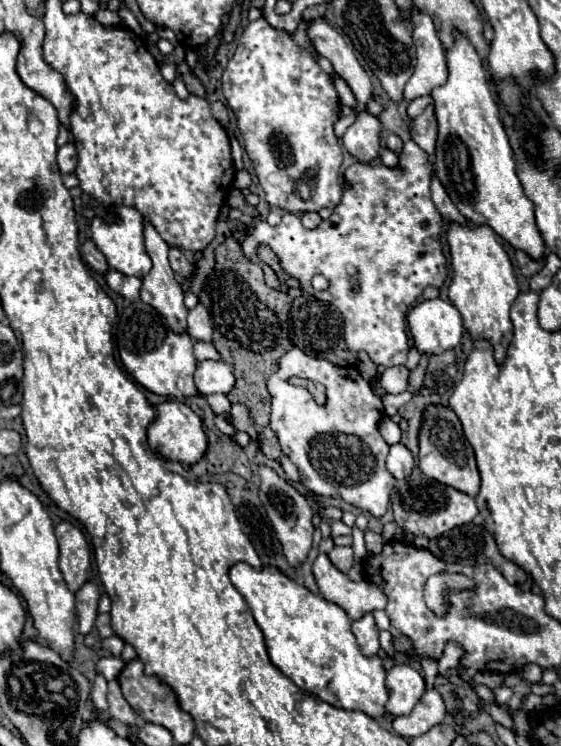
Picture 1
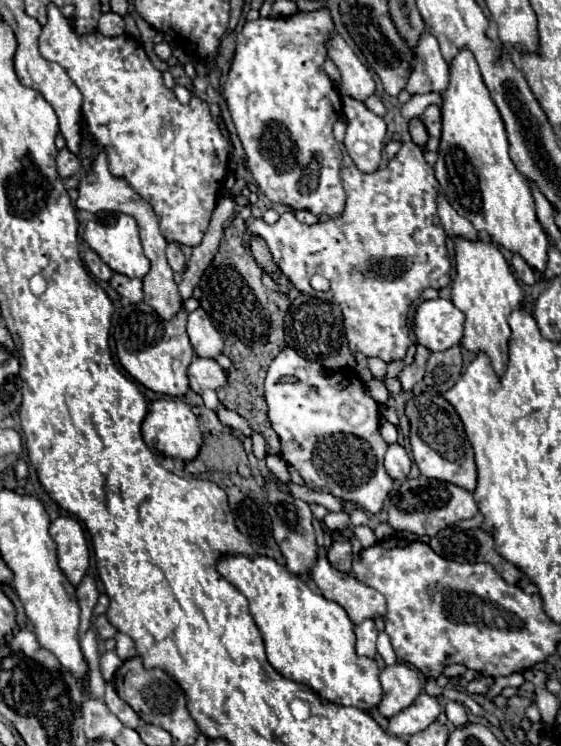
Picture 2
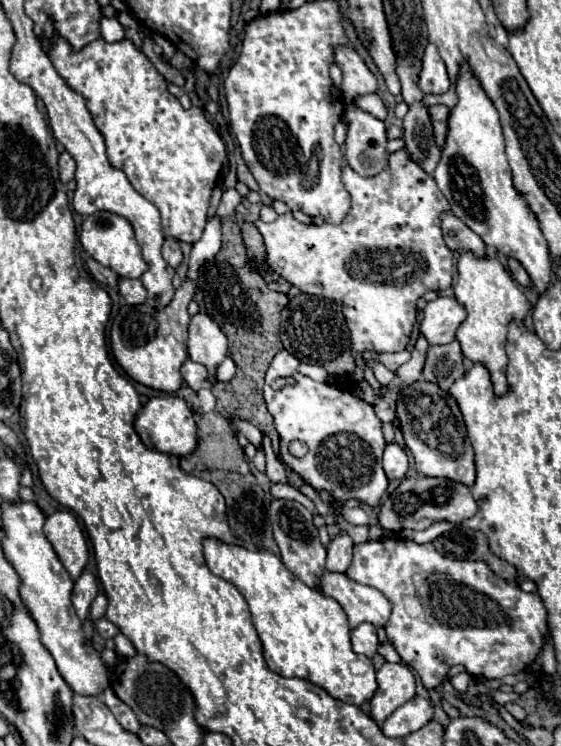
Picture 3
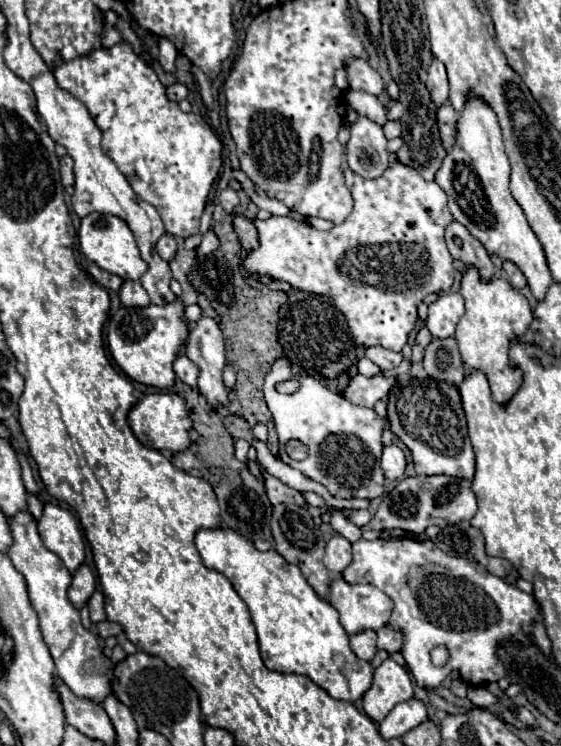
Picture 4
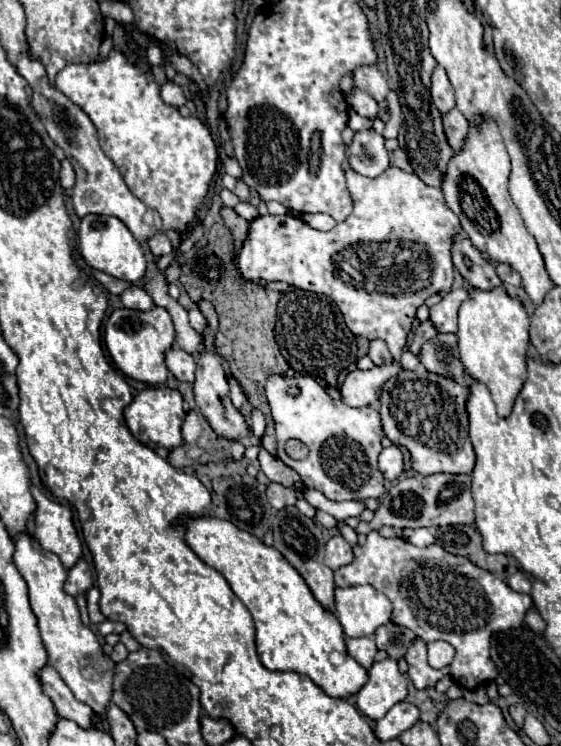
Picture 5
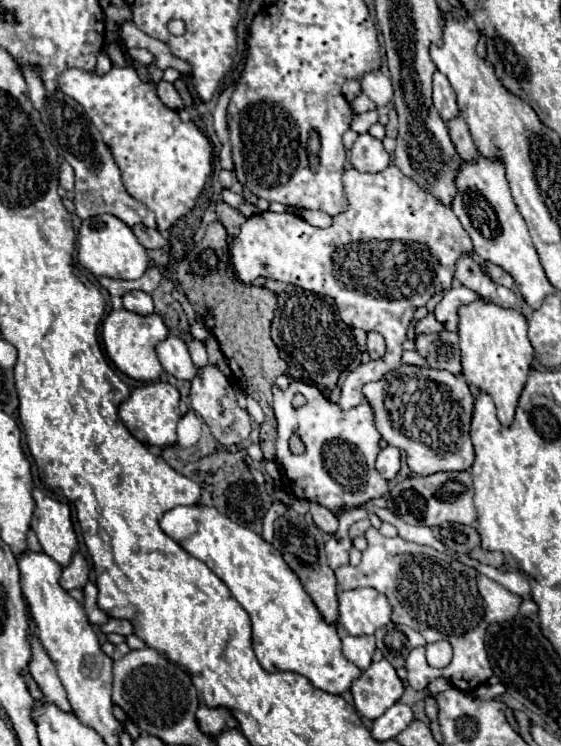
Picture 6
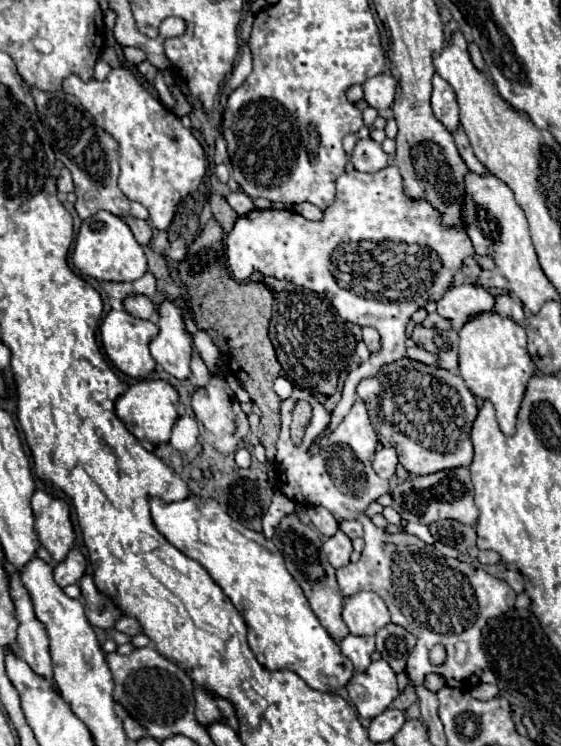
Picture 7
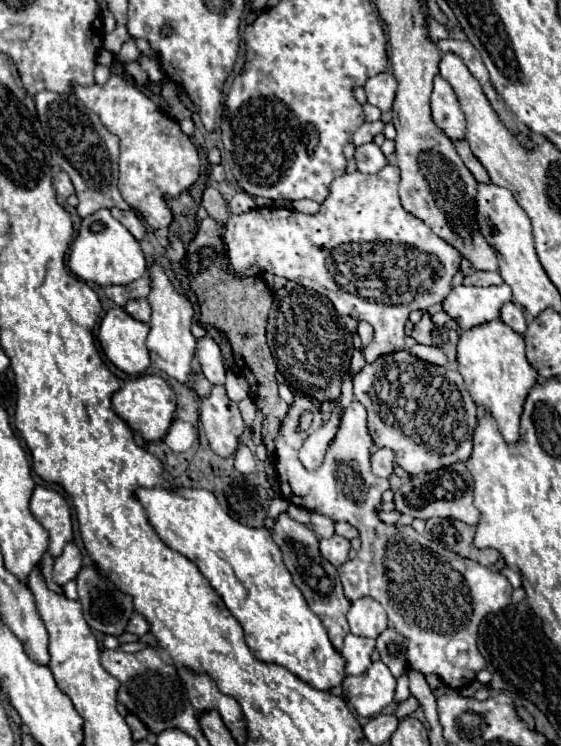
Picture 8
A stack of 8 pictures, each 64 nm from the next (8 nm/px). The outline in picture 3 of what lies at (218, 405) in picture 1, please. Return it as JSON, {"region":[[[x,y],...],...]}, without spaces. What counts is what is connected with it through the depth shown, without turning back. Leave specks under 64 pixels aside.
{"region":[[[236,420],[240,432],[248,438],[248,442],[252,442],[256,448],[262,448],[262,432],[258,428],[254,428],[252,424],[244,422],[244,420]]]}

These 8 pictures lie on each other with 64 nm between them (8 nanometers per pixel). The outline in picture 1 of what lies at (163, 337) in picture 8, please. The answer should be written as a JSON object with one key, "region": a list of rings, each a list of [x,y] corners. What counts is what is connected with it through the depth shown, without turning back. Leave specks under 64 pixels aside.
{"region":[[[202,360],[194,370],[194,384],[200,394],[228,394],[234,386],[234,374],[230,364]]]}

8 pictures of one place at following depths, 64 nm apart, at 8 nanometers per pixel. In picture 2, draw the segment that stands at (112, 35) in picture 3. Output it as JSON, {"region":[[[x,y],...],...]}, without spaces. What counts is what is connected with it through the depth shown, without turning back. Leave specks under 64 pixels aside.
{"region":[[[108,12],[108,14],[102,14],[98,28],[104,36],[122,36],[124,34],[124,20],[122,20],[122,16]]]}

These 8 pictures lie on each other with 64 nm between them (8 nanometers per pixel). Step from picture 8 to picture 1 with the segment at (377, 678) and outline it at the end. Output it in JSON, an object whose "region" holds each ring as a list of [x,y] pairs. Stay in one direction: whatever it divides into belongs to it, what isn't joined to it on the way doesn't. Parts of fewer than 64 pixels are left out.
{"region":[[[396,664],[386,672],[388,702],[386,712],[392,716],[402,716],[412,712],[420,696],[426,690],[424,678],[408,664]]]}

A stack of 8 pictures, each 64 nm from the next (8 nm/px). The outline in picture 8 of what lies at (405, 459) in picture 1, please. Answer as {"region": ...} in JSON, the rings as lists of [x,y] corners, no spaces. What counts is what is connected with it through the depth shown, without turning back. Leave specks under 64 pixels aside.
{"region":[[[378,448],[372,454],[372,472],[380,478],[390,478],[394,466],[394,456],[388,448]]]}

